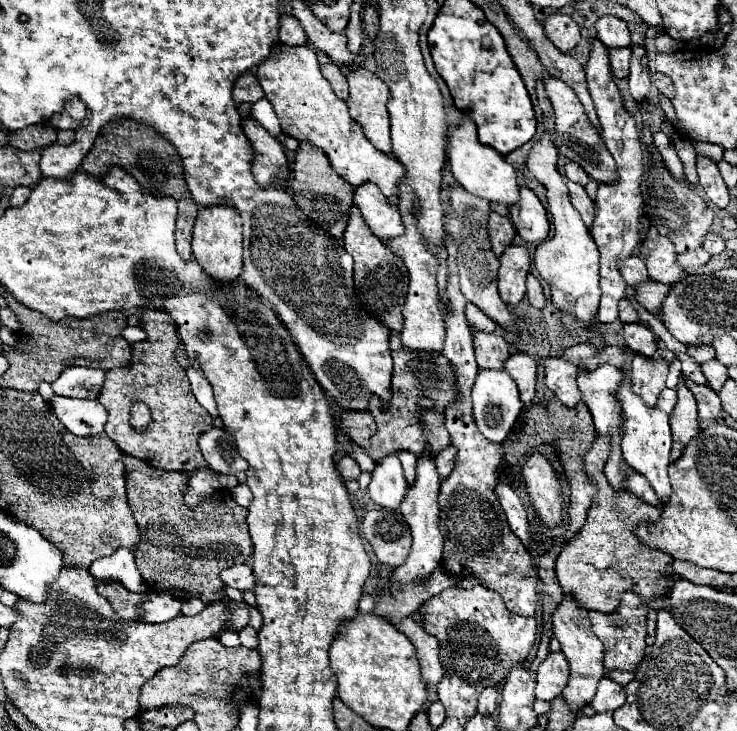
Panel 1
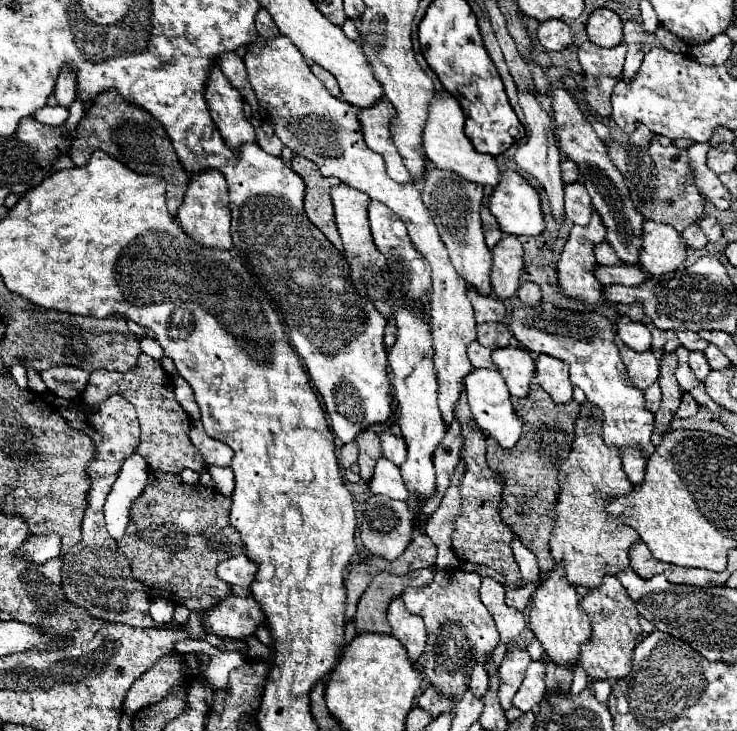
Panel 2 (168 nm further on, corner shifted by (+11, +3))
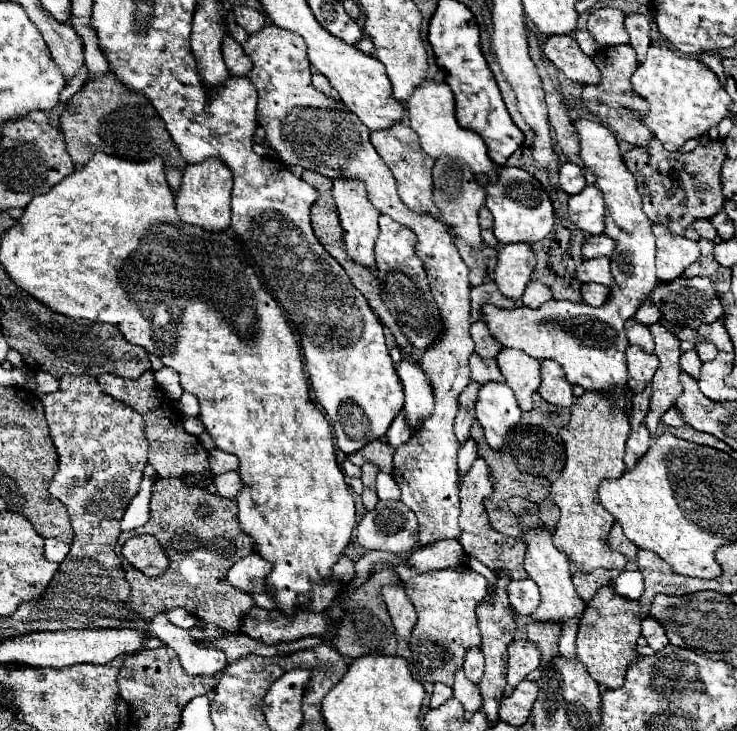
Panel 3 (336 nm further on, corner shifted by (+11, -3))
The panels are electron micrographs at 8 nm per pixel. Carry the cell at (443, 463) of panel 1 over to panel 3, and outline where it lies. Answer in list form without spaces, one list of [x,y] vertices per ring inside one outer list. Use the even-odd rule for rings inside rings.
[[[460,409],[460,411],[458,411],[456,421],[454,421],[454,429],[456,429],[456,439],[458,439],[458,443],[464,443],[464,441],[470,437],[472,419],[474,419],[474,415],[472,415],[472,413],[466,413],[464,409]]]

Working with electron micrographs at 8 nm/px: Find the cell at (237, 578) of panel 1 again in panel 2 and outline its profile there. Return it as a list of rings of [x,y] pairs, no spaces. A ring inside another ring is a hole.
[[[244,553],[218,565],[218,577],[222,581],[230,585],[242,585],[242,587],[250,587],[256,571],[258,571],[256,563],[252,563]]]

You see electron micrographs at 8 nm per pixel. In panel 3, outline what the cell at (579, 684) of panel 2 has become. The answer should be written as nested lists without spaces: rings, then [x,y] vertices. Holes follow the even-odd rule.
[[[570,619],[564,629],[562,629],[562,635],[560,635],[560,653],[564,653],[564,657],[572,657],[576,655],[576,631],[578,631],[578,619]]]

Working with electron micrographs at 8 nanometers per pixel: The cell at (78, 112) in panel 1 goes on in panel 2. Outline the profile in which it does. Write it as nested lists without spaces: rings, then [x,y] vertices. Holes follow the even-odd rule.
[[[64,65],[64,69],[60,69],[54,95],[58,99],[58,105],[62,105],[66,109],[74,103],[74,99],[76,99],[76,73],[70,65]]]

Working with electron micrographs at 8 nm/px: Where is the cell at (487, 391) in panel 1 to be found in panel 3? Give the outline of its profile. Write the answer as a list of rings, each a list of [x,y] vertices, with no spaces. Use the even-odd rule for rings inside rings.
[[[484,383],[478,391],[476,419],[480,421],[486,441],[494,451],[502,451],[508,433],[520,421],[520,407],[506,383]]]

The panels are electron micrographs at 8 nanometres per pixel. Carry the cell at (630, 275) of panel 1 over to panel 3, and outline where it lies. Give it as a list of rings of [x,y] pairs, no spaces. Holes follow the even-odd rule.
[[[592,235],[586,239],[584,247],[582,247],[582,255],[586,259],[594,259],[594,257],[612,257],[614,253],[614,241],[606,235]]]

